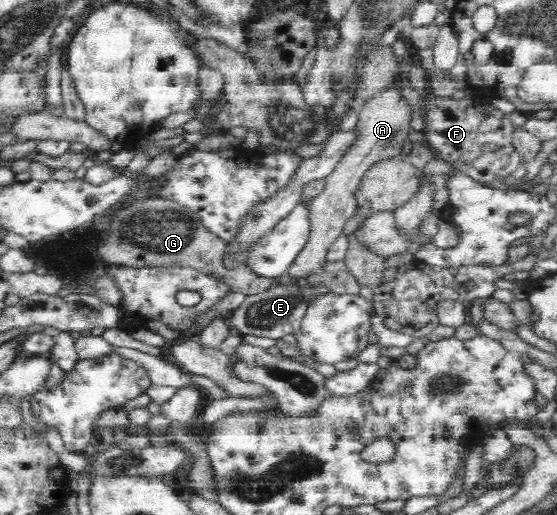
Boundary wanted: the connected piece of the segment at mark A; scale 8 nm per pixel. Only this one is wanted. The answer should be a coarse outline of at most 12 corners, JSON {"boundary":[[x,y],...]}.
{"boundary":[[396,84],[364,102],[360,140],[306,203],[291,277],[324,266],[357,211],[360,179],[401,153],[409,105]]}

